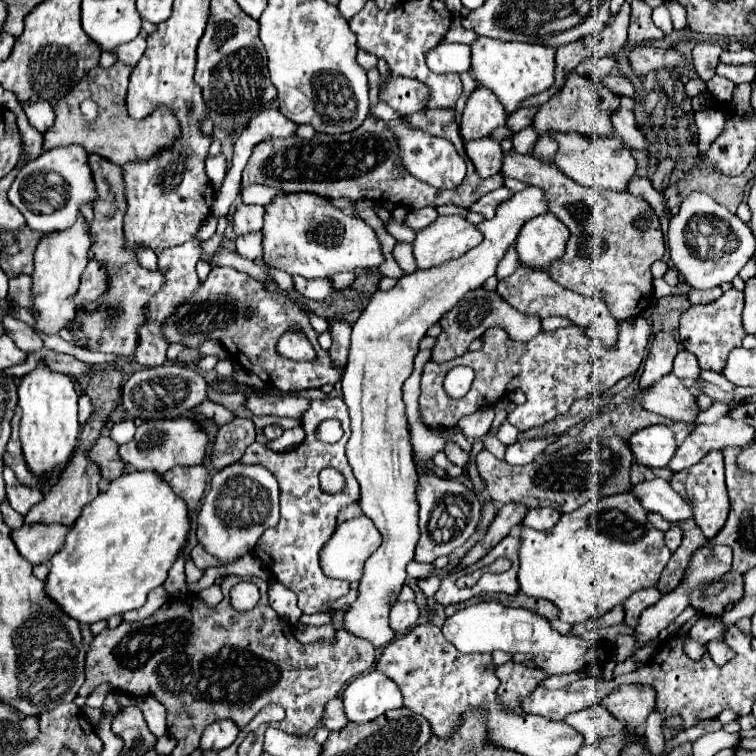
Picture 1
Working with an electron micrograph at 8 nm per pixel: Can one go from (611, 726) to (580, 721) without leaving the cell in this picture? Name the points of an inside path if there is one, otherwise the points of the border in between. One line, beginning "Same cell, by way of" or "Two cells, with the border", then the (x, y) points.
Same cell, by way of (597, 722)

